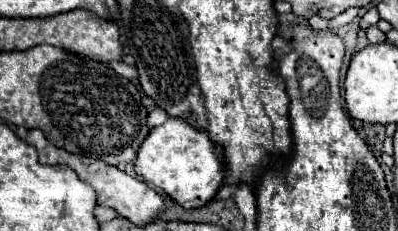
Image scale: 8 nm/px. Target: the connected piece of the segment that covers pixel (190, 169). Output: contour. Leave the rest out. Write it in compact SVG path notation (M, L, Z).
M167 119L161 127L151 129L139 147L135 173L163 189L183 209L197 209L213 199L225 177L219 153L221 147L217 147L207 133L197 131L183 119Z

